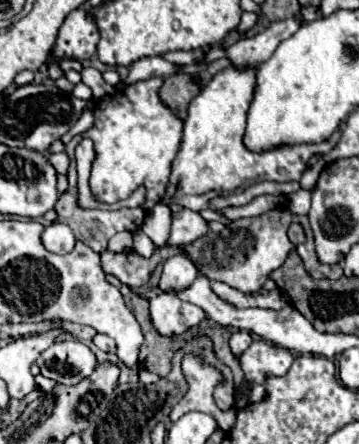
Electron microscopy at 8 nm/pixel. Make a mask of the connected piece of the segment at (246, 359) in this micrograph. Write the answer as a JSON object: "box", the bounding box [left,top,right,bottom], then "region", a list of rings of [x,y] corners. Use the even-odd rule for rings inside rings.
{"box":[240,340,294,384],"region":[[[256,340],[252,346],[240,356],[240,366],[248,384],[262,384],[268,374],[284,376],[294,362],[294,354],[290,350],[280,350],[280,346],[272,346],[270,342]]]}

